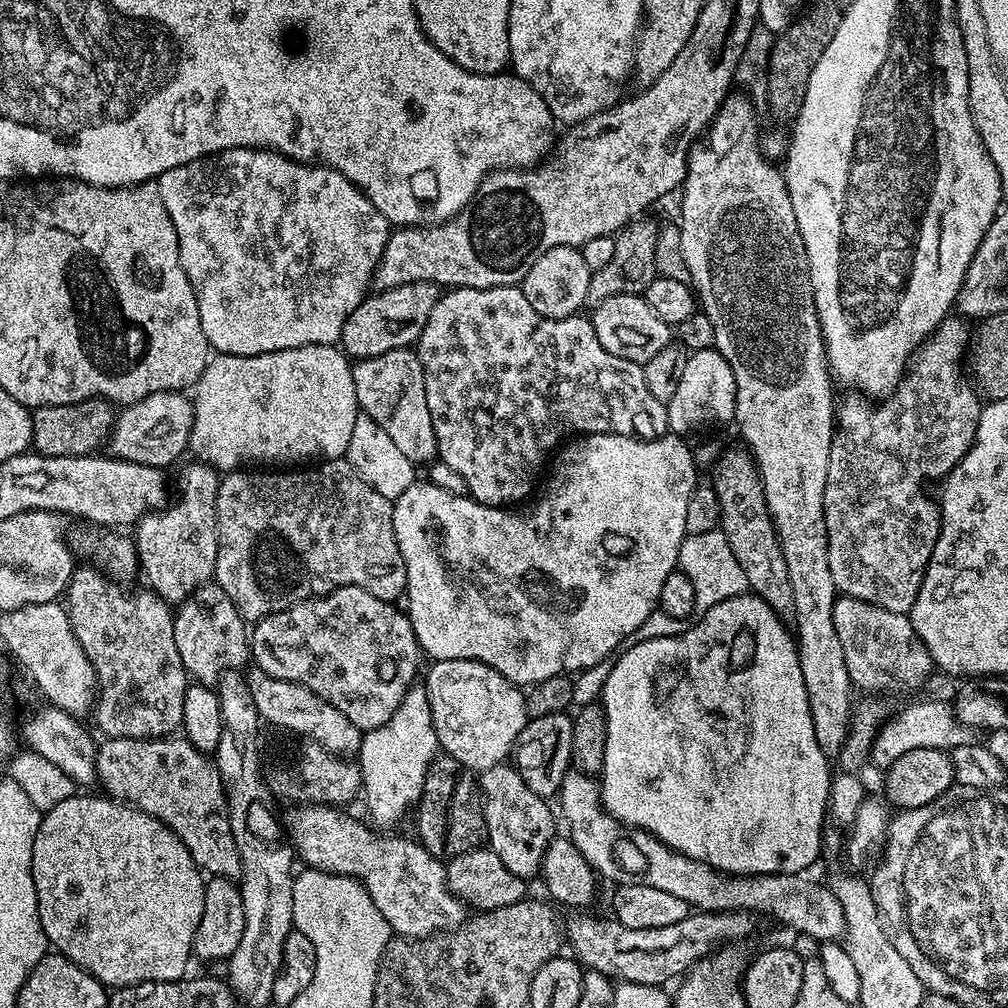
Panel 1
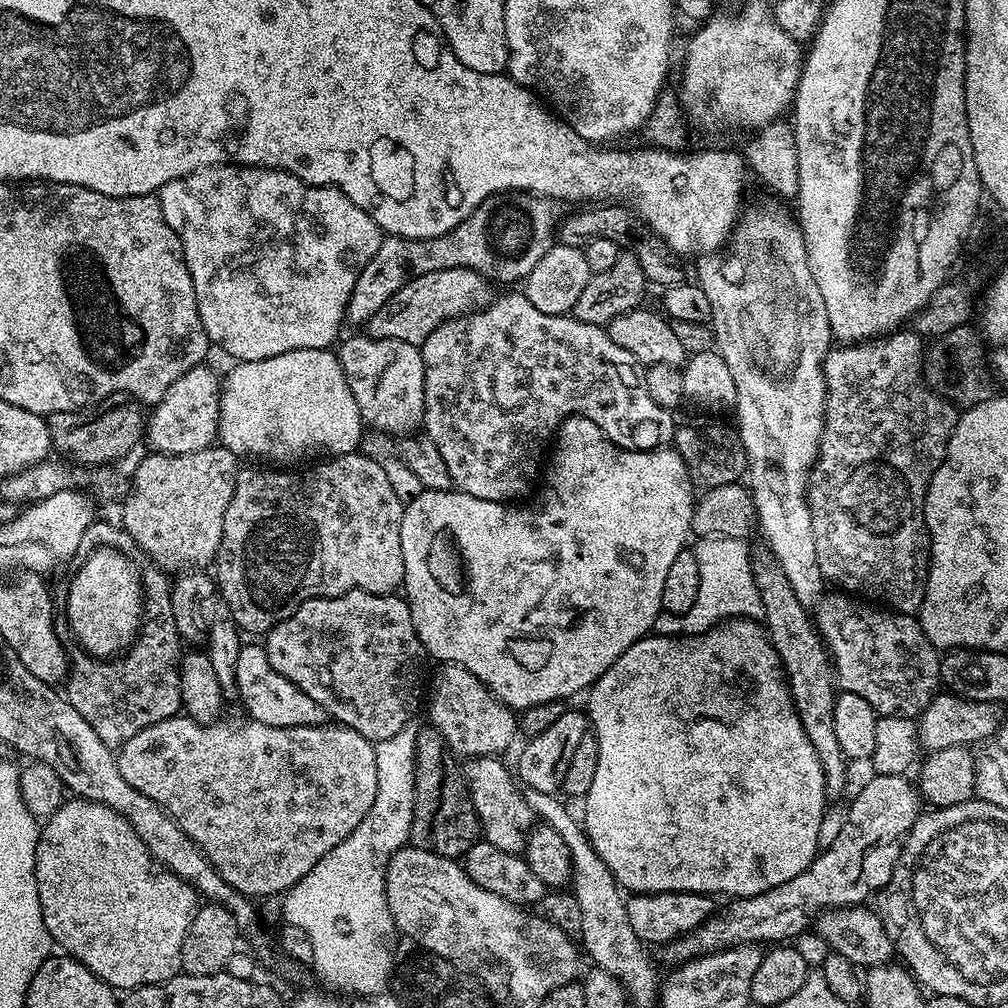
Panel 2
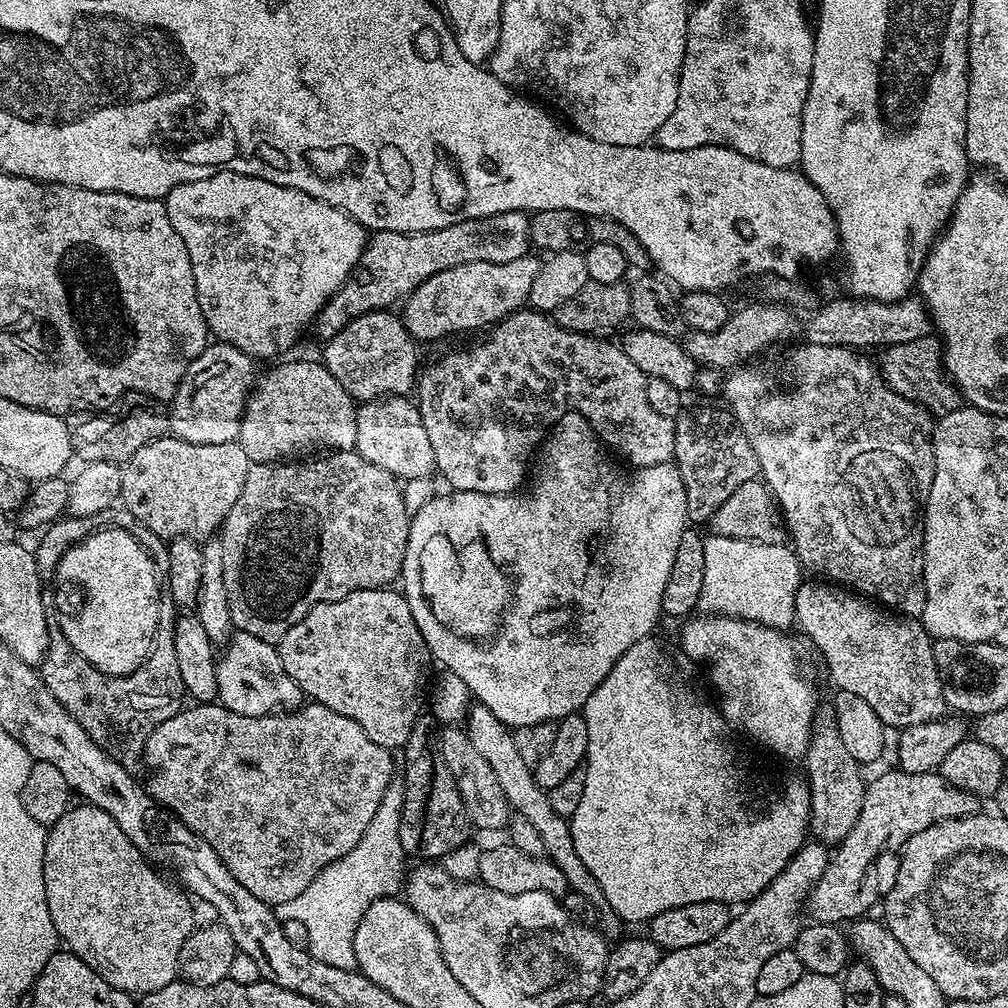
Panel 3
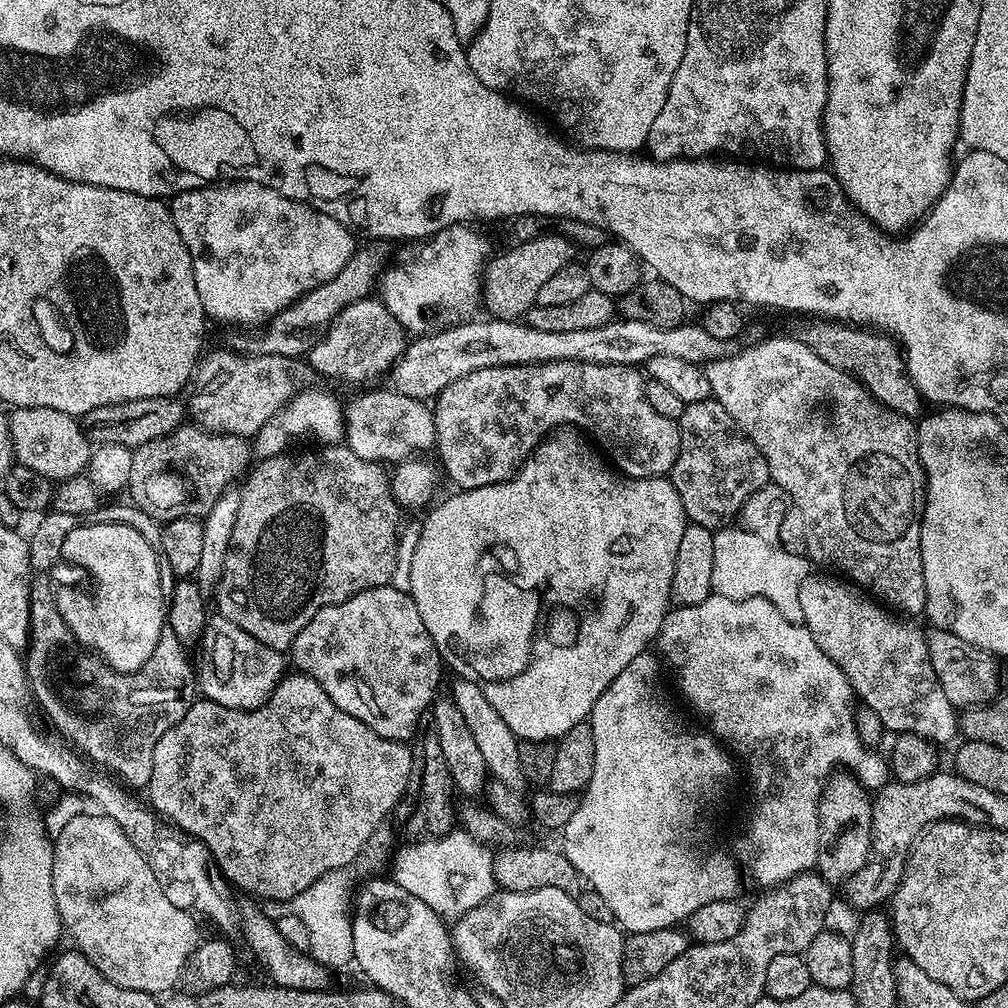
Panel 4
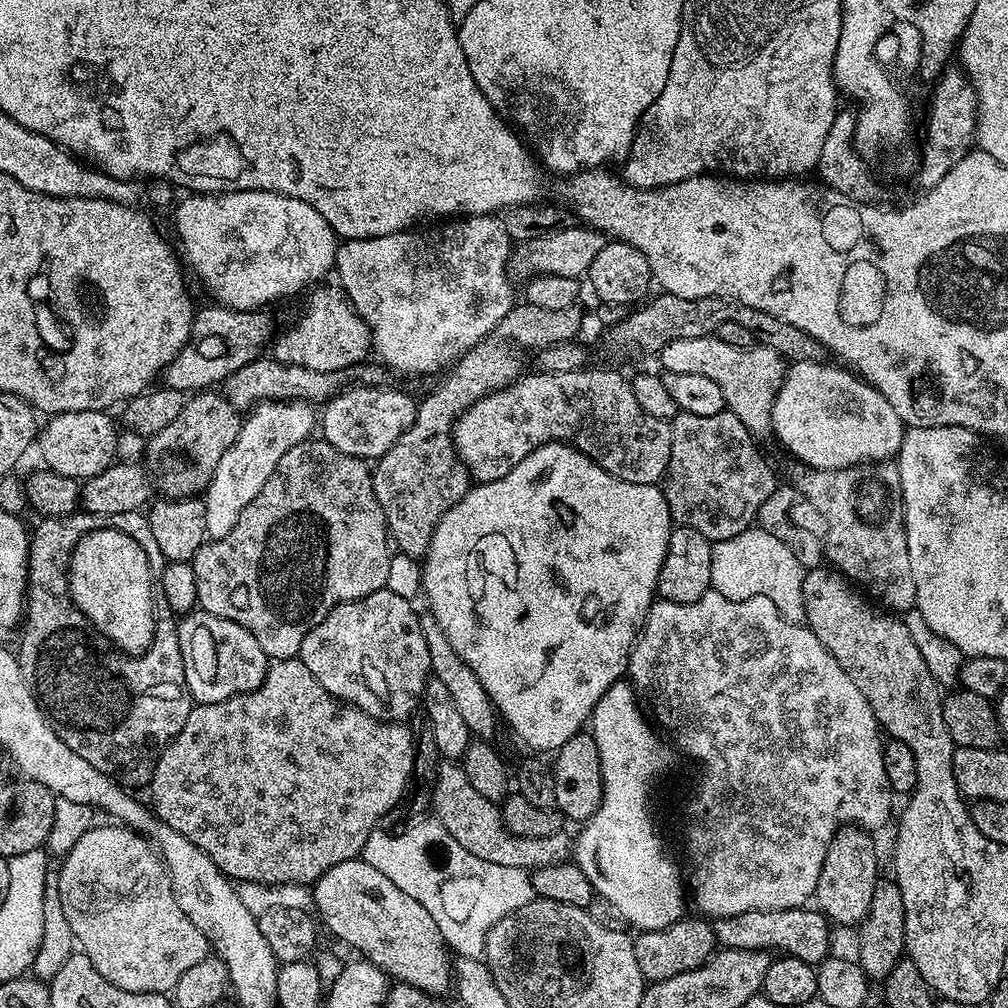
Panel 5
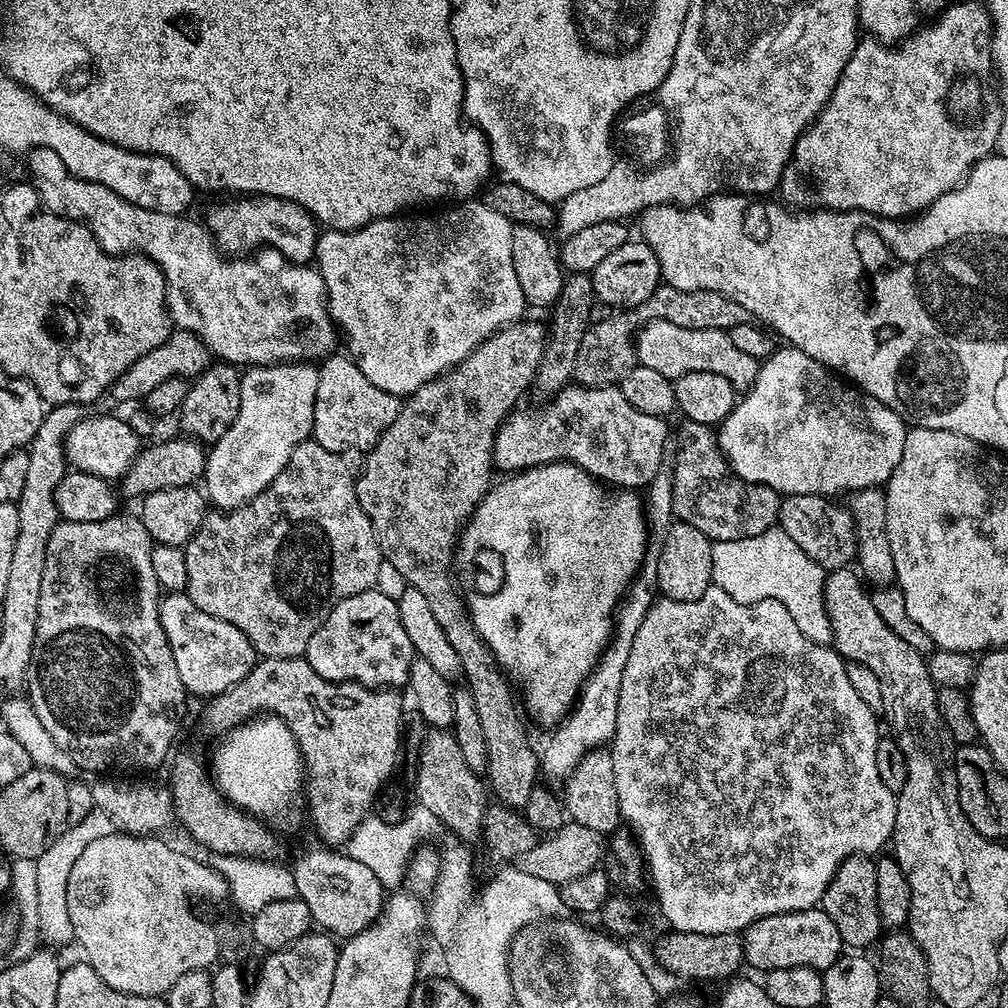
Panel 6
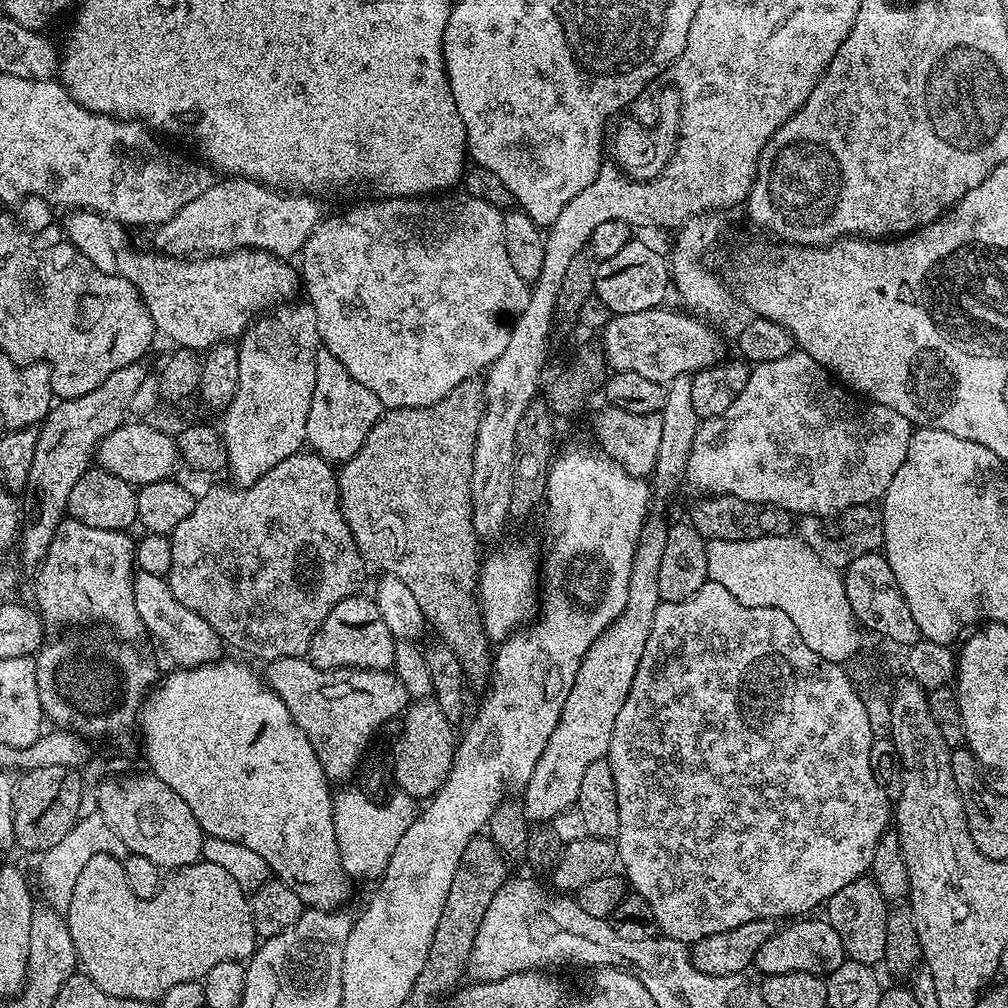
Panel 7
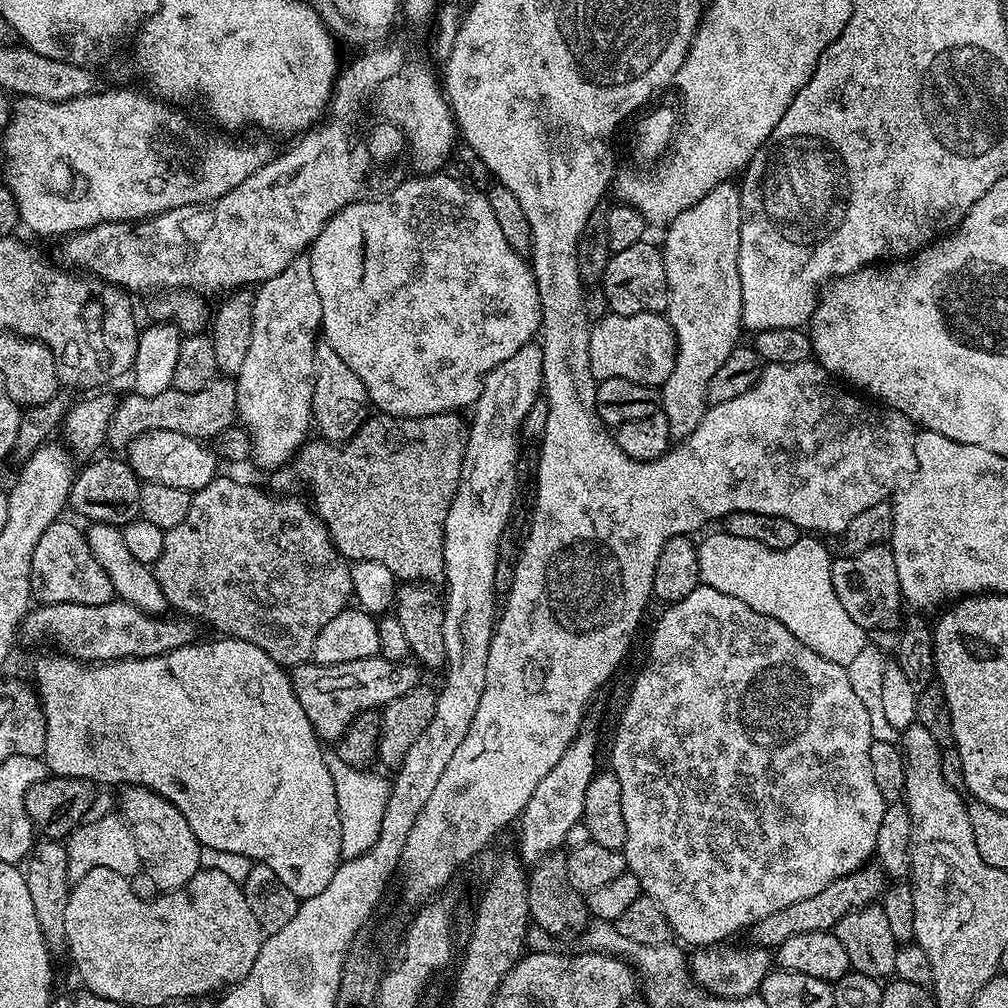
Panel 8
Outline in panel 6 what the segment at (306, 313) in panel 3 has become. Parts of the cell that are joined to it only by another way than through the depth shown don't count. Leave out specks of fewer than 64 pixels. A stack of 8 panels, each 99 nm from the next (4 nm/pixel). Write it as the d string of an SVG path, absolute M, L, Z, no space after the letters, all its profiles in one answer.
M273 196L240 198L237 204L220 204L206 219L216 247L232 258L255 253L267 246L281 252L293 265L304 266L315 257L318 224L302 206Z

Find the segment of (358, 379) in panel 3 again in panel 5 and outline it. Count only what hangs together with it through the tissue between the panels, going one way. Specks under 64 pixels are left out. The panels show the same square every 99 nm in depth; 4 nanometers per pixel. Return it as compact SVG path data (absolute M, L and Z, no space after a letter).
M316 286L307 293L304 313L289 332L281 331L275 337L270 352L283 364L302 366L319 372L342 372L359 364L372 348L372 332L366 322L353 310L339 287Z

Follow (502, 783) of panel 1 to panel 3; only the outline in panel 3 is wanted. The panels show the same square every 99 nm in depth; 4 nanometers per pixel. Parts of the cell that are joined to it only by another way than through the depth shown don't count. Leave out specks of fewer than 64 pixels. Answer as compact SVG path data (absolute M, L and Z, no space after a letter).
M444 726L439 729L439 732L438 756L445 760L446 766L457 780L458 791L462 796L471 827L476 830L485 828L488 832L496 832L500 828L501 831L510 819L510 809L506 802L506 794L502 794L502 786L493 768L479 756L474 746L470 746L470 738L463 727Z

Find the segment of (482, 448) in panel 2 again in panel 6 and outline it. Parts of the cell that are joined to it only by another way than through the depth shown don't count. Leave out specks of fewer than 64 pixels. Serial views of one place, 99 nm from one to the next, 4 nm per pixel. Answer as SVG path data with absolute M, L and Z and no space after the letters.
M567 386L551 397L541 412L520 412L516 410L496 431L496 441L492 447L492 462L501 473L515 474L537 464L576 464L605 485L616 484L620 490L644 490L648 483L665 467L664 447L669 447L669 421L663 416L642 414L626 402L626 394L618 386L589 388Z

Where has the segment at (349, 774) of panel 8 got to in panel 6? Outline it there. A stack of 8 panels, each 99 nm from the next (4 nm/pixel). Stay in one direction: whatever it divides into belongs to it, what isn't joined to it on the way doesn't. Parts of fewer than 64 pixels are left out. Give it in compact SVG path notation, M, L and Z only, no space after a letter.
M419 806L409 807L397 825L387 825L370 814L348 839L346 854L354 858L354 862L362 862L362 866L369 868L380 884L388 886L391 885L391 880L405 879L409 871L409 861L412 860L413 853L421 847L420 840L432 840L439 832L442 832L440 820L434 818L430 810Z

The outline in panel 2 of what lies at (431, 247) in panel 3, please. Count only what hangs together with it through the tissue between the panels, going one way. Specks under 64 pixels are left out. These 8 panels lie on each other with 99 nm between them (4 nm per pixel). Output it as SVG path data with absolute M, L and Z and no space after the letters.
M499 192L486 198L472 211L454 230L429 240L407 240L401 236L385 235L378 246L378 254L366 262L362 274L358 274L358 282L354 282L354 290L350 294L350 302L344 311L345 321L350 325L367 325L368 319L384 305L391 296L406 282L418 278L422 274L430 274L434 270L450 270L451 268L469 268L482 274L489 282L502 280L508 284L511 280L523 281L538 266L538 258L552 248L554 237L558 232L557 201L547 196L535 196L533 192Z

